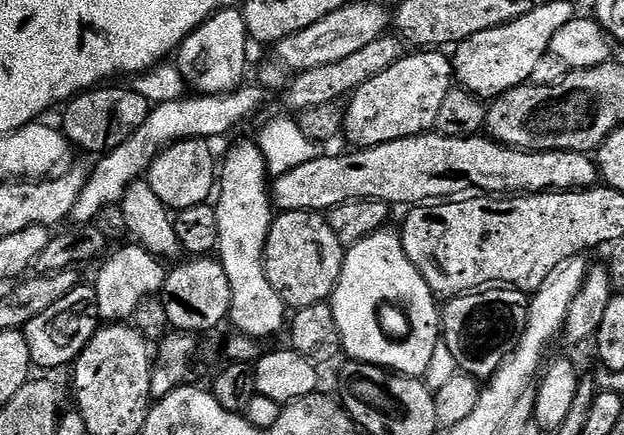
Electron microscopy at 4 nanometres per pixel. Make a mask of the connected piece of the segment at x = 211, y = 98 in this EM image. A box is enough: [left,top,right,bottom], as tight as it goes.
[73,85,262,225]

